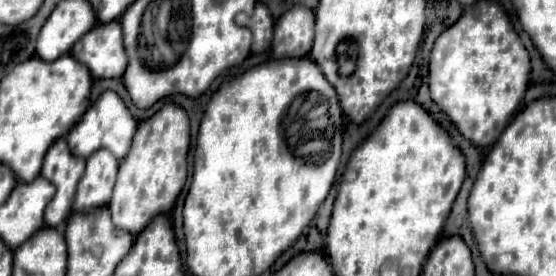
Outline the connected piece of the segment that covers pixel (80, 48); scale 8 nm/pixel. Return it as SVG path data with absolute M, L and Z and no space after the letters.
M113 20L95 26L73 46L71 54L89 68L93 78L121 78L127 66L121 24Z

